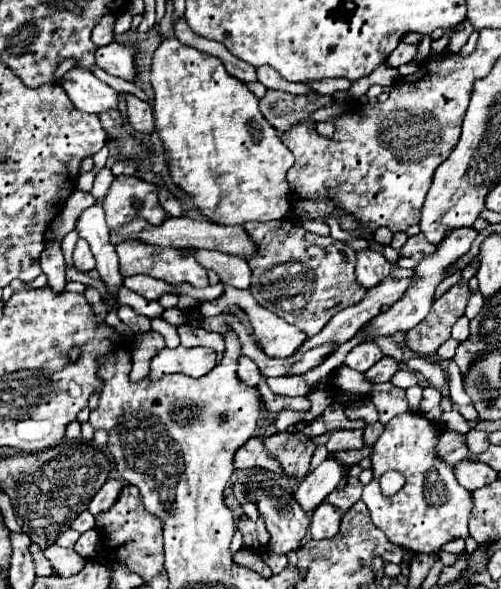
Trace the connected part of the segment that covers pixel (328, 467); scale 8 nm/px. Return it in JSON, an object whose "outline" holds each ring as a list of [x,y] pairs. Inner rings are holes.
{"outline":[[[327,457],[317,469],[307,475],[307,479],[301,481],[299,489],[295,491],[295,499],[299,501],[299,505],[311,513],[337,487],[343,471],[345,467],[335,457]]]}

